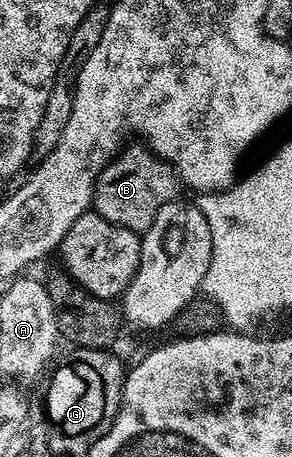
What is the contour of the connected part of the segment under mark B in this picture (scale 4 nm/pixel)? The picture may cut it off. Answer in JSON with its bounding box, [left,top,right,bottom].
[93,146,180,233]

